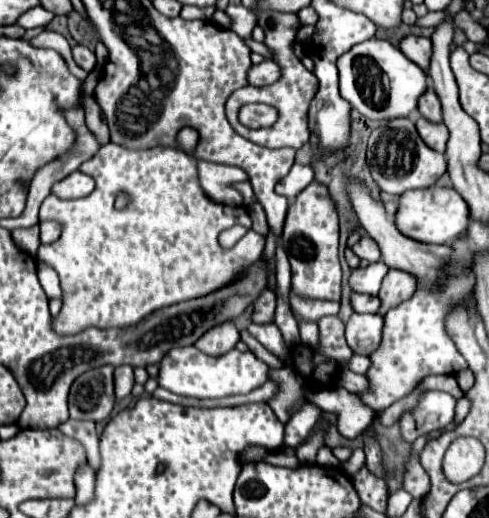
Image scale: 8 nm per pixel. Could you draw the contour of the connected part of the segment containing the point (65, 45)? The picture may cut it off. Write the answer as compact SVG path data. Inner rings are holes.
M43 30L39 36L35 36L31 42L29 42L33 48L51 48L55 50L57 54L61 54L61 58L65 60L70 72L78 78L78 73L88 73L82 68L77 66L74 62L71 54L71 46L61 34L57 32L49 32L49 30Z

